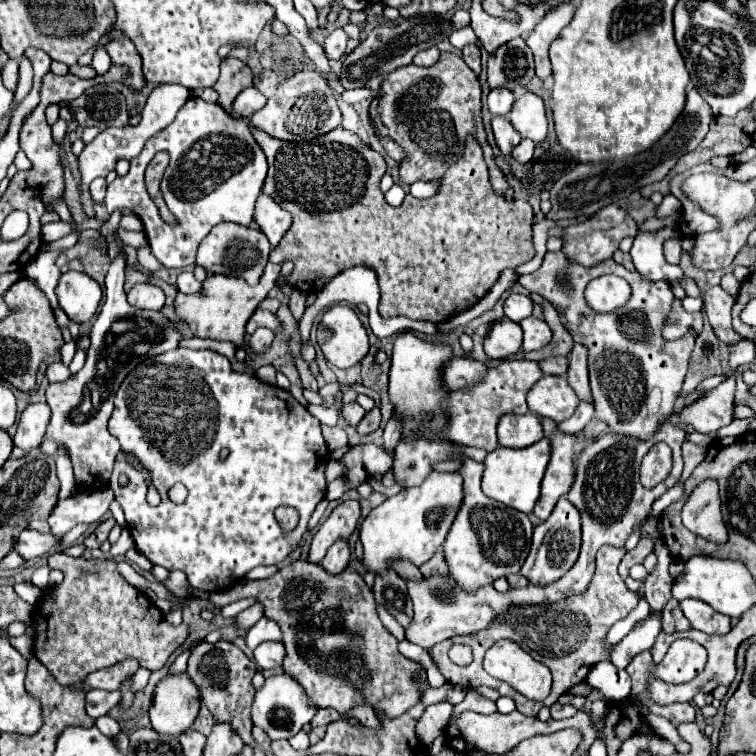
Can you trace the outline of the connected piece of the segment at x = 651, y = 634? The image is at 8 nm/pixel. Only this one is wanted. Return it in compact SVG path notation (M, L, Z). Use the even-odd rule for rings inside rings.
M648 614L642 622L638 622L612 650L610 662L618 668L626 668L632 662L632 656L638 656L644 650L650 650L656 642L656 636L660 634L660 614Z

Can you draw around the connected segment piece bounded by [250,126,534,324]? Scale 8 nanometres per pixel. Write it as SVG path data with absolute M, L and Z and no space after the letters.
M250 126L250 130L252 130L256 142L260 144L260 148L264 150L266 160L268 160L268 176L266 176L266 182L264 182L264 194L270 194L284 210L292 212L292 216L294 216L294 222L292 222L290 230L286 232L286 236L270 252L272 254L272 262L286 262L286 260L290 260L294 264L294 272L292 272L292 276L288 280L290 280L290 284L294 288L298 288L302 292L318 294L320 288L324 288L324 284L336 276L336 272L342 272L344 268L360 264L360 266L372 268L378 274L378 282L380 282L380 306L378 306L378 312L380 312L382 318L406 316L406 318L412 318L412 320L426 320L426 322L432 322L432 324L440 324L440 322L446 322L452 316L472 308L478 300L482 300L488 294L488 290L492 288L492 284L498 280L502 270L516 268L516 266L532 260L532 256L534 256L534 246L532 246L532 206L526 200L506 200L502 194L496 194L492 190L488 168L486 168L486 162L482 158L482 148L480 148L480 144L478 144L478 140L474 136L468 136L464 154L460 156L460 160L456 160L448 168L444 180L440 182L440 192L436 196L426 198L426 200L418 200L412 194L406 194L402 206L394 208L394 206L390 206L384 200L384 194L380 190L380 180L382 180L382 176L386 172L386 162L384 162L382 154L378 154L370 146L366 146L356 134L352 134L352 132L344 130L344 128L336 128L334 132L328 132L324 136L312 138L312 140L284 142L284 140L270 138L266 132L260 132L254 126Z

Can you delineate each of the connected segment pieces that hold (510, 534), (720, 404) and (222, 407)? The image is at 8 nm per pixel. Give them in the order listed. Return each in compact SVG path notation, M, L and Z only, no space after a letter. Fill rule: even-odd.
M464 458L464 466L460 470L464 478L464 504L444 542L450 574L456 580L456 584L460 584L460 588L468 592L492 584L500 576L518 572L530 552L532 542L532 522L528 514L522 514L488 498L480 488L482 470L482 462Z
M730 376L718 388L710 390L708 396L696 400L680 412L680 418L686 424L692 424L696 432L718 432L722 426L728 426L734 420L734 390L736 376Z
M172 350L172 352L166 352L166 354L160 354L160 356L154 356L154 358L148 358L144 360L140 366L136 366L122 382L118 394L116 394L116 400L114 400L116 408L112 412L112 418L110 418L110 424L108 424L108 430L114 438L118 438L120 442L120 454L116 456L116 464L114 464L114 472L112 472L112 478L110 478L110 488L114 490L114 496L116 500L120 502L120 506L124 508L124 514L126 514L126 522L128 522L128 530L134 538L134 544L136 544L136 550L142 552L152 564L156 566L162 566L166 570L182 570L188 578L188 584L192 588L198 588L198 590L224 590L224 588L230 588L232 584L236 584L238 580L242 580L252 568L256 566L268 566L268 564L280 564L296 546L298 542L302 540L304 532L306 532L306 526L308 526L308 520L316 508L316 504L324 498L326 494L326 478L324 478L324 470L326 470L326 462L330 458L330 450L324 442L324 436L322 436L322 428L320 428L320 422L288 392L288 390L282 390L278 386L272 386L272 384L262 384L262 380L258 380L256 376L248 374L248 372L234 372L232 370L232 364L226 356L218 354L218 352L212 352L212 350L188 350L188 356L182 354L182 350ZM126 456L134 456L140 466L146 470L146 474L140 474L128 460ZM120 474L126 474L130 478L128 486L118 486L118 476ZM176 484L184 484L188 488L188 496L182 504L174 504L170 498L168 498L168 490ZM148 486L154 486L160 496L162 496L162 502L160 506L152 508L148 502L146 502L146 492L148 492ZM278 506L292 506L300 512L300 522L298 526L290 532L290 534L284 534L282 528L278 526L276 518L274 518L274 510Z

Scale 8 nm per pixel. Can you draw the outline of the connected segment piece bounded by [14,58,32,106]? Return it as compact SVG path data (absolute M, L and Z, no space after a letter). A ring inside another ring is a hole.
M26 58L20 60L20 80L18 80L18 88L16 88L16 96L14 96L14 106L26 96L26 92L30 92L32 88L32 66L28 64Z

